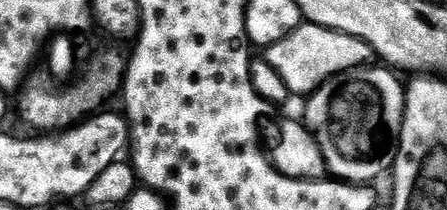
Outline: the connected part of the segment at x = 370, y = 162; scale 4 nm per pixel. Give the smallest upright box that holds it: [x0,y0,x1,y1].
[304,67,406,183]

